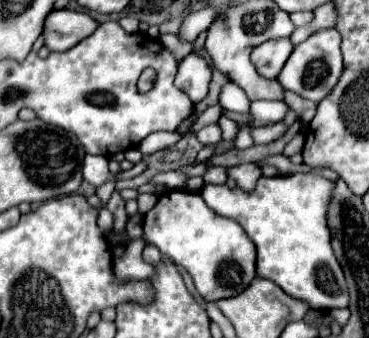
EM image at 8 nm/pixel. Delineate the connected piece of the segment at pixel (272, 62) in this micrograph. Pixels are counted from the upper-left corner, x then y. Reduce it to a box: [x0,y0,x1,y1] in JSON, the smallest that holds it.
[251,38,293,78]

